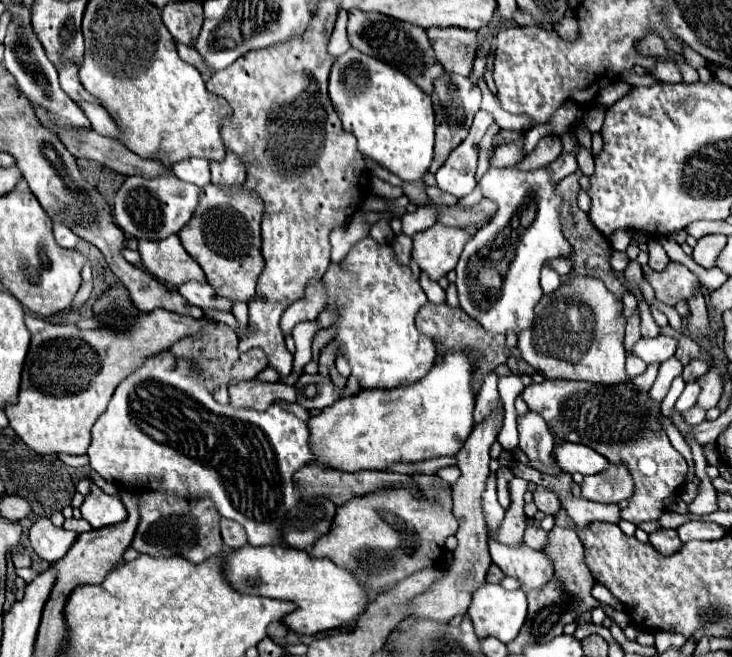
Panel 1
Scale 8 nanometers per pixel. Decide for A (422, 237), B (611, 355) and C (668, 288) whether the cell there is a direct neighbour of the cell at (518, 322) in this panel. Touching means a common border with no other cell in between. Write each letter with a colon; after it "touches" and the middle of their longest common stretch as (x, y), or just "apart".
A: touches (461, 252)
B: touches (533, 315)
C: apart

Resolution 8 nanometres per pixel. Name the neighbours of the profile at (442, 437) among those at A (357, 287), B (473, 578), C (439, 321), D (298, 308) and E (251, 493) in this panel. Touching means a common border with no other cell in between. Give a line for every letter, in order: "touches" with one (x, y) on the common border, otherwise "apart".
A: touches (404, 385)
B: touches (465, 440)
C: touches (472, 375)
D: apart
E: touches (308, 441)

